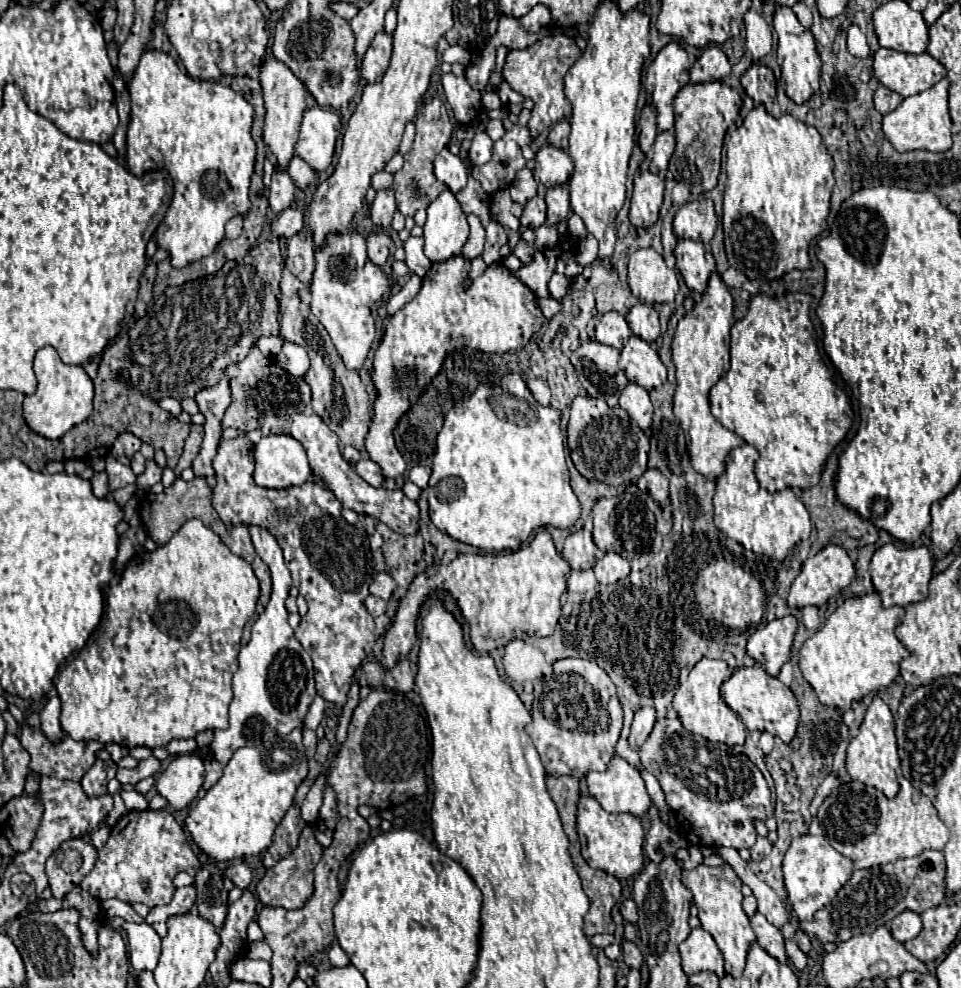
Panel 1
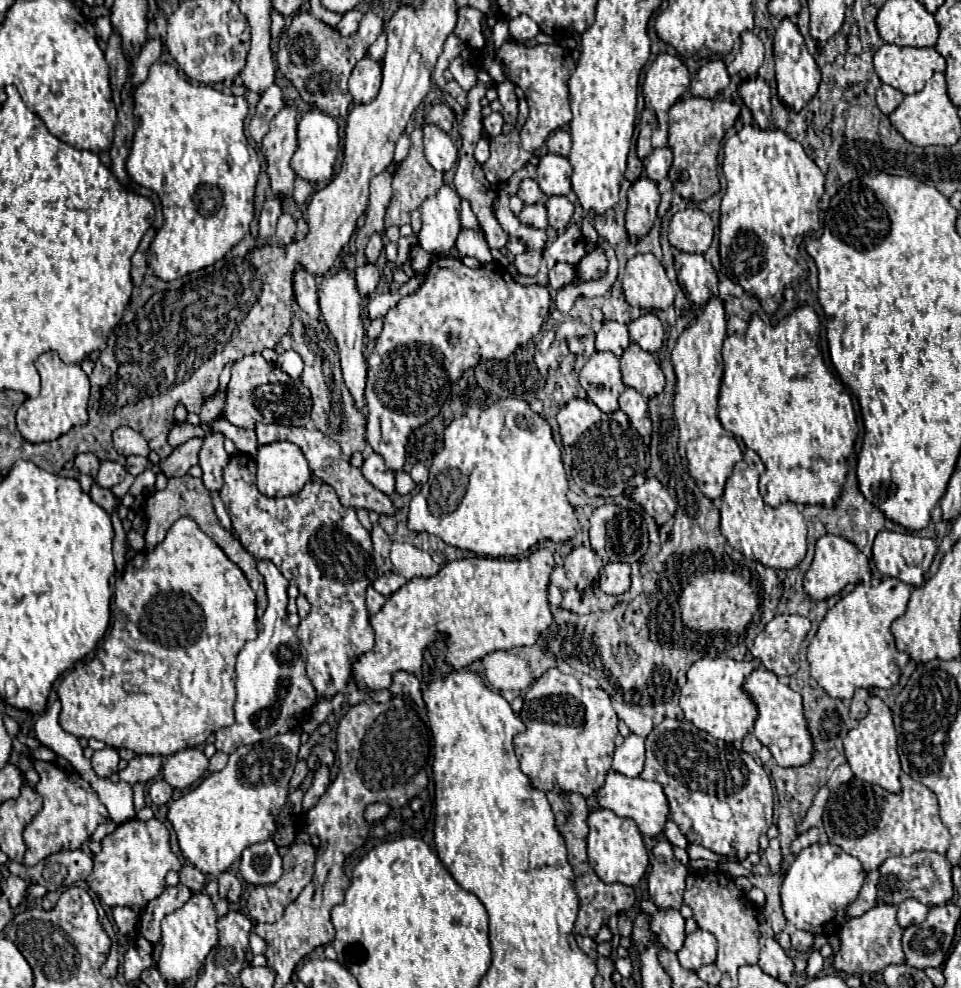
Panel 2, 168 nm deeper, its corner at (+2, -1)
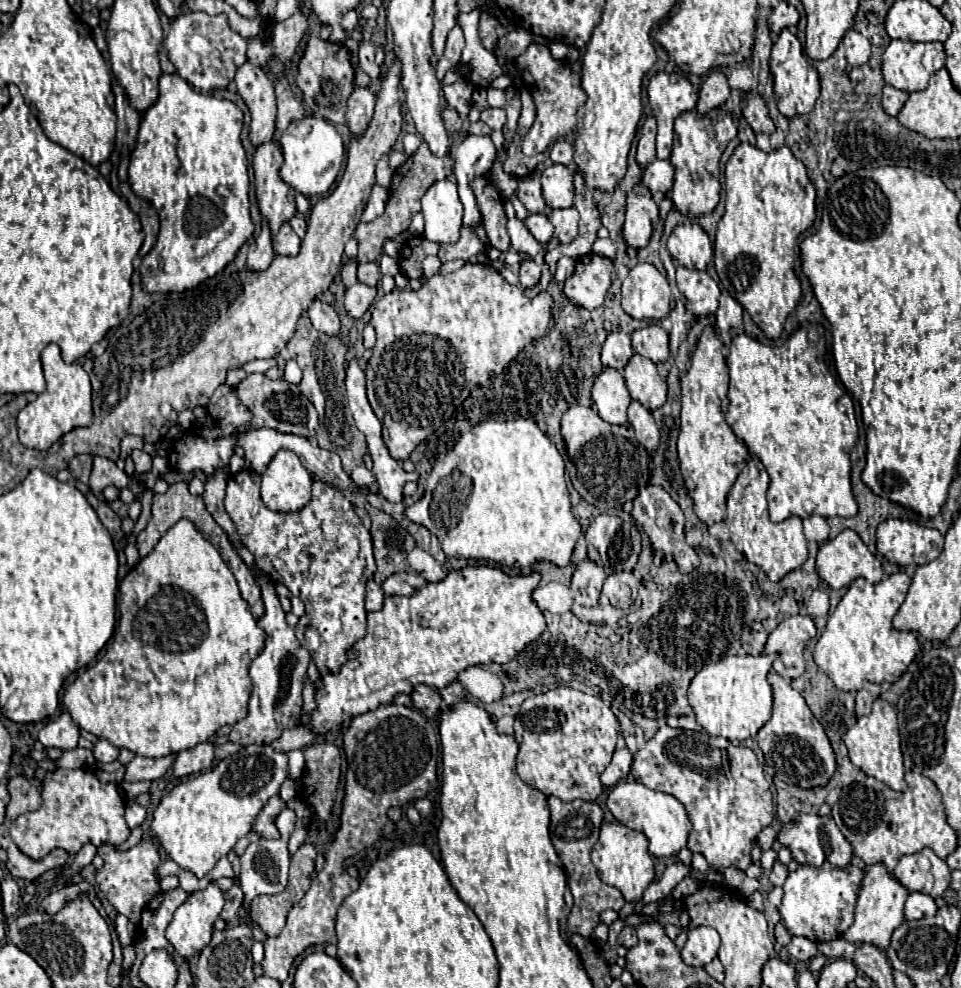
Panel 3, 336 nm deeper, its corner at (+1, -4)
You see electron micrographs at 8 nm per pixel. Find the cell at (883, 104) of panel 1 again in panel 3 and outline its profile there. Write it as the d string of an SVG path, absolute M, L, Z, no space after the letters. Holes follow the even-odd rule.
M887 84L883 88L883 108L885 108L885 112L891 114L891 116L897 116L899 110L903 108L903 104L907 102L907 98L909 98L909 92L897 90L897 88Z

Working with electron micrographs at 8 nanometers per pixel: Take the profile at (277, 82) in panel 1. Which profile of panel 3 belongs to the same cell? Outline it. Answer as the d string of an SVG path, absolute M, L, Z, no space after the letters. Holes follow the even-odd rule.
M275 138L257 148L253 158L255 198L261 216L267 220L271 228L271 236L275 236L281 224L289 222L297 212L295 190L287 186L279 176L281 164L283 164L283 154Z

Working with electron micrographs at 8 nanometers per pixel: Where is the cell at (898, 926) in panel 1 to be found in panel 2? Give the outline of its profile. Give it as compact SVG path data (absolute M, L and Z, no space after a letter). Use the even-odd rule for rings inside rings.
M908 899L908 901L904 901L904 903L898 905L898 915L896 915L896 919L898 919L898 925L900 925L902 929L906 929L908 925L922 923L922 921L926 919L926 915L928 915L928 907L926 907L926 905L922 905L922 903L916 901L916 899Z

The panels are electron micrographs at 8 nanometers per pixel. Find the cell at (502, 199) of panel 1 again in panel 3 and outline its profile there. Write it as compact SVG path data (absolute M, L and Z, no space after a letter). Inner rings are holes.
M509 220L507 224L507 230L509 230L509 236L511 236L511 248L527 258L535 258L537 252L541 250L541 244L533 238L533 234L525 228L523 220Z

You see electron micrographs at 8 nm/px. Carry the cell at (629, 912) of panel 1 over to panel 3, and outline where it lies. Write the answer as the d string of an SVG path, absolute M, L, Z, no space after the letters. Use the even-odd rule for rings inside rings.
M625 926L617 940L619 940L621 946L625 946L625 948L633 948L633 944L637 944L637 932L635 932L635 928Z

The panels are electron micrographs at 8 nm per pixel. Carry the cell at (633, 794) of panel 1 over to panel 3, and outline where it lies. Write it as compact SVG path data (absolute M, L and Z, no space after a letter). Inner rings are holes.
M629 778L629 780L617 782L609 790L607 806L609 806L611 814L621 824L625 824L627 828L639 830L639 832L643 832L647 836L651 856L671 858L671 856L677 856L679 850L687 846L691 824L689 824L689 818L687 818L687 812L685 812L683 804L677 798L673 798L673 796L665 794L665 792L649 790L647 786L643 786L643 784Z

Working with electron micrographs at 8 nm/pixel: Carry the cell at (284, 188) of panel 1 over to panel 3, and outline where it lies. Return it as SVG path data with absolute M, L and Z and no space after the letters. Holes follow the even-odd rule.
M263 222L261 234L255 238L255 242L249 246L249 256L247 256L247 268L253 272L263 272L269 268L271 260L275 258L273 246L271 246L271 234L267 222Z

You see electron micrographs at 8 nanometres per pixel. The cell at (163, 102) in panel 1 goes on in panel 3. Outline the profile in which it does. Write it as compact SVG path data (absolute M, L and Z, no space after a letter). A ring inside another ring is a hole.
M163 74L159 80L159 100L143 114L137 148L129 162L129 182L133 192L151 202L159 216L159 236L155 246L143 256L139 266L141 288L145 292L185 292L221 272L253 234L249 218L249 174L246 152L241 146L243 112L229 100L205 96L187 84L179 74Z

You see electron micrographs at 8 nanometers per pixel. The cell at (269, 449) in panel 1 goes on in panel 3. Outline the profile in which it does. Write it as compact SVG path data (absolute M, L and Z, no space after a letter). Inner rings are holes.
M279 450L261 476L261 498L269 510L297 512L311 500L311 474L289 450Z

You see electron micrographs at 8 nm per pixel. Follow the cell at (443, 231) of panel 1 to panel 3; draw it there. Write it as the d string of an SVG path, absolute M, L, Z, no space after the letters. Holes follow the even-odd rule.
M439 180L429 186L425 196L421 198L423 216L425 216L425 238L437 244L457 242L461 220L463 220L463 204L457 196L457 184L451 180Z

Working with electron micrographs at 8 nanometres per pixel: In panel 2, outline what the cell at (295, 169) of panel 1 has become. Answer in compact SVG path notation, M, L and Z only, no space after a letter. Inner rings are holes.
M296 177L296 181L294 181L294 193L292 193L292 199L298 203L298 205L302 205L310 195L312 195L312 183L310 181L304 181L302 177Z

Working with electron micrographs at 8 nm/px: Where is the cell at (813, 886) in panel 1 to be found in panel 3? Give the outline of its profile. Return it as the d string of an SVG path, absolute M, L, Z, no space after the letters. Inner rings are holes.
M825 862L821 868L799 866L791 872L783 884L783 902L779 906L781 920L793 936L805 936L813 942L829 942L841 938L841 934L853 924L853 910L857 892L863 880L863 870L855 864L849 868L833 868Z

